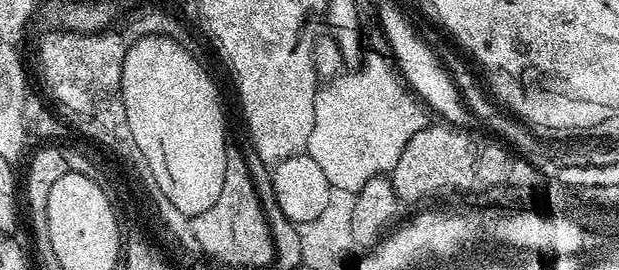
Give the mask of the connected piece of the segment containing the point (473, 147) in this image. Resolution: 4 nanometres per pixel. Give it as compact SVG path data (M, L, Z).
M446 122L437 123L428 123L409 138L405 150L401 150L401 158L397 158L397 166L389 173L400 201L423 200L434 192L455 192L476 183L475 163L479 154L477 144L471 141L471 132Z

